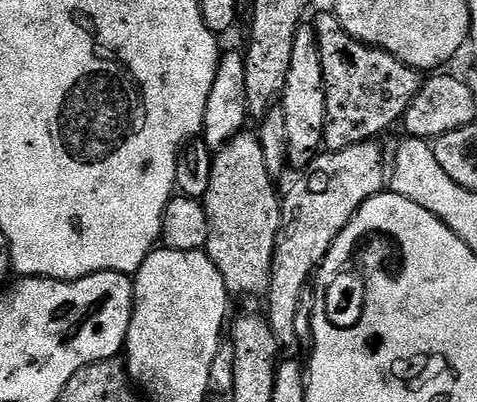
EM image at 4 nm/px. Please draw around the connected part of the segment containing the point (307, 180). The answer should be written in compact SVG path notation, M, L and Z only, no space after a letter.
M378 141L362 142L344 150L320 153L282 195L283 215L271 265L271 283L265 295L265 317L280 347L294 347L294 328L302 293L312 285L315 269L326 263L327 253L336 249L341 232L359 211L361 204L384 193L389 170L383 166L383 150Z

